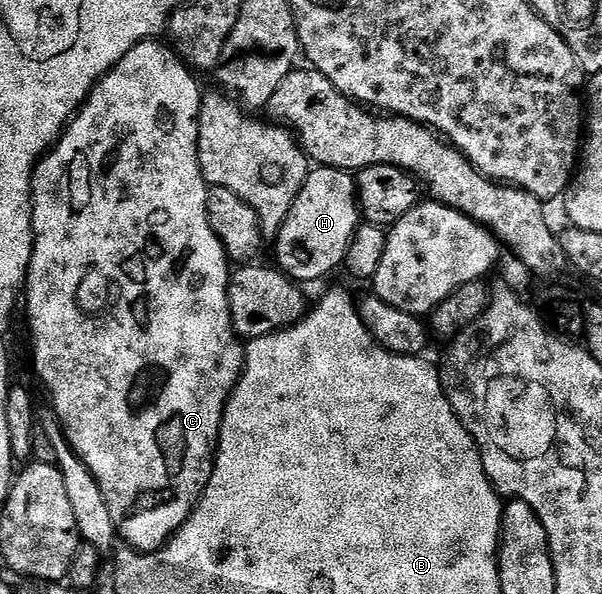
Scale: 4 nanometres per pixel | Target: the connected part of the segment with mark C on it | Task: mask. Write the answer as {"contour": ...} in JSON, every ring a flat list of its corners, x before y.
{"contour":[[150,40,139,43,135,48,131,48,131,52,127,52,127,56,123,56,123,60,119,60,119,64,115,64,113,70,110,70,109,73,98,80,97,86,90,92,84,106,77,111,74,118,65,127,65,131,61,133,61,137,57,139,56,146,33,169,33,251,31,252,29,276,23,287,23,306,29,309,29,334,33,337,33,366,37,369,37,374,41,377,41,382,45,385,50,400,53,401,51,409,56,414,57,419,61,421,61,427,65,429,65,438,71,444,74,452,83,460,83,464,87,464,87,468,91,468,91,476,95,476,100,490,103,491,103,500,107,500,107,508,111,508,111,520,115,520,118,539,124,545,132,546,138,552,161,549,189,518,189,513,197,507,197,501,201,498,201,494,211,480,213,459,217,452,217,441,221,435,221,421,223,420,225,405,229,402,229,398,237,387,237,382,245,368,245,346,235,332,231,320,231,308,229,307,231,263,225,254,219,236,215,236,207,216,207,196,209,195,210,185,201,174,201,165,197,155,197,141,199,140,199,124,197,121,201,111,203,89,201,90,196,77,198,78,198,75,186,66,164,41]]}

